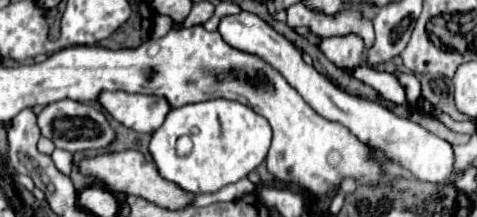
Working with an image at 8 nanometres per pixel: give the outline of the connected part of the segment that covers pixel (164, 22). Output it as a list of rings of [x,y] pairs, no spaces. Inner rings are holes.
[[[156,17],[156,23],[154,23],[154,31],[152,31],[152,37],[164,37],[164,33],[168,33],[172,29],[172,19],[170,17]]]

